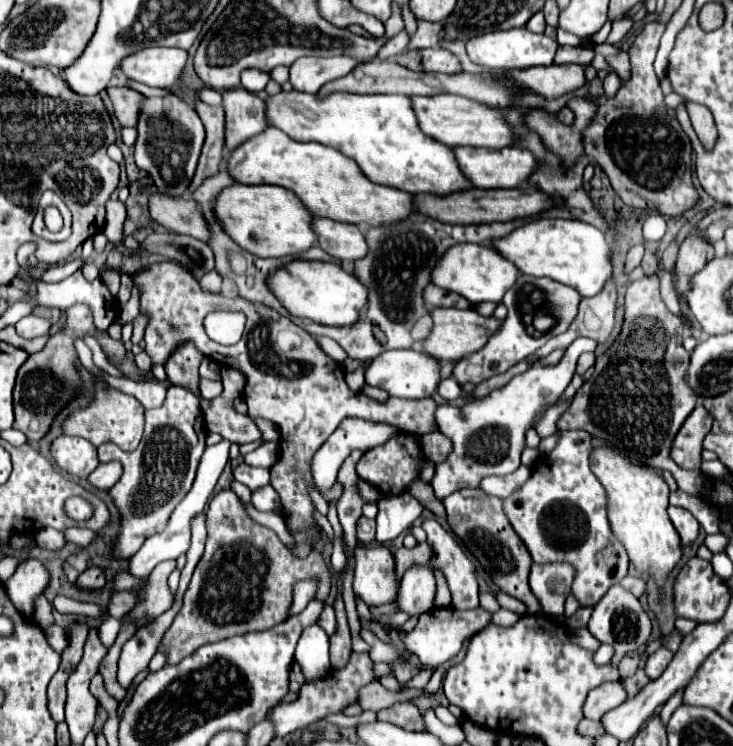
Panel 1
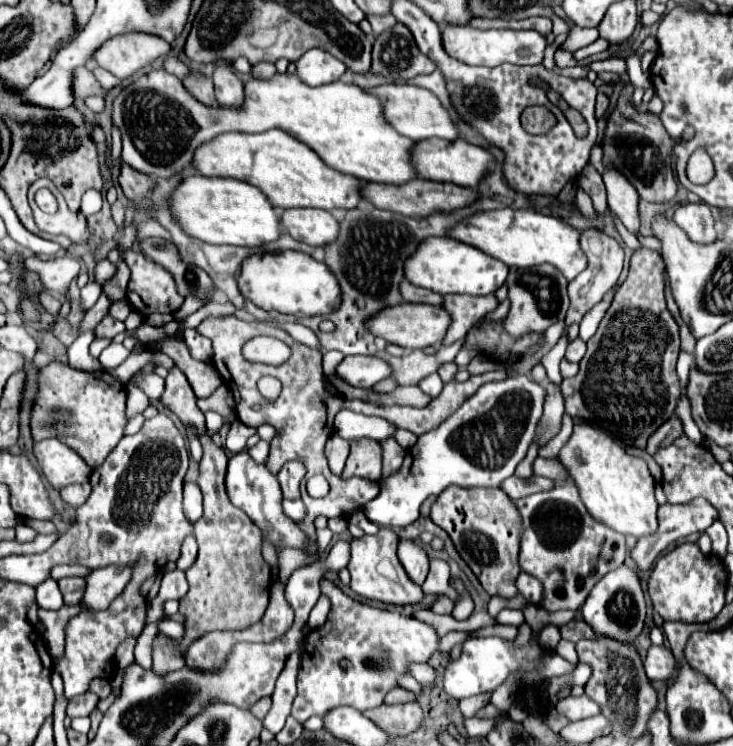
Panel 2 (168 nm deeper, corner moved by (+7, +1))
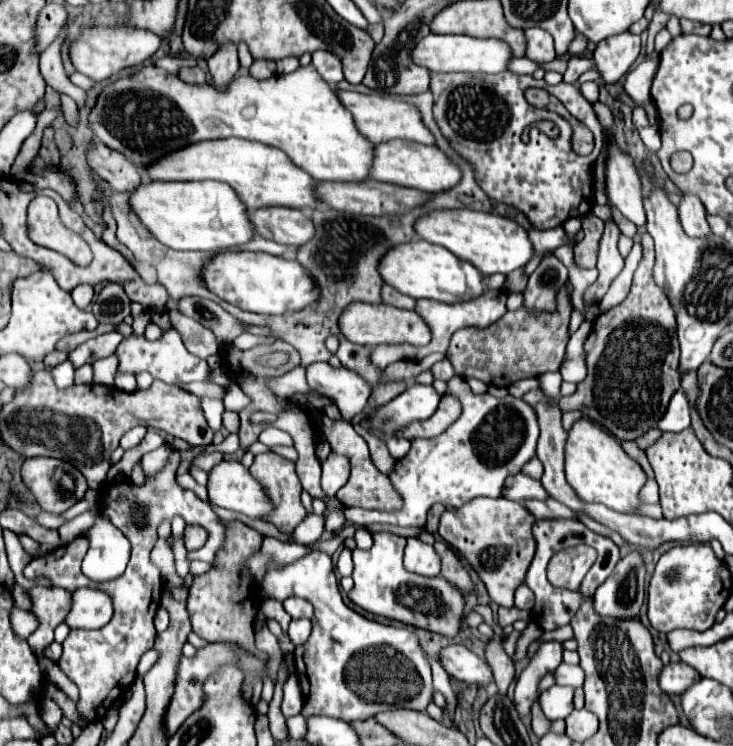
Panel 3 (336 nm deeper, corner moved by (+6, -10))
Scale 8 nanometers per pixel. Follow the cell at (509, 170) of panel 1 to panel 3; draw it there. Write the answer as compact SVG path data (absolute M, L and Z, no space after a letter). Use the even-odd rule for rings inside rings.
M395 139L377 145L371 177L377 181L395 183L401 187L413 187L427 193L443 193L461 181L461 169L449 157L445 157L445 153L439 147Z

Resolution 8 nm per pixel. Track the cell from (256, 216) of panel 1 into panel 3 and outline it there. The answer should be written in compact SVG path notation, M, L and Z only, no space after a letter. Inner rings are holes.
M151 181L131 193L131 207L143 225L167 247L181 251L227 251L253 241L255 227L239 195L219 181Z

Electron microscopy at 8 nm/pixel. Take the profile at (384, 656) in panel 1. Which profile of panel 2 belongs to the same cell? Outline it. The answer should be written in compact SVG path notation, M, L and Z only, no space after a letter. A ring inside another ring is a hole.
M414 664L412 666L412 676L420 684L432 684L436 680L436 668L432 668L430 664Z

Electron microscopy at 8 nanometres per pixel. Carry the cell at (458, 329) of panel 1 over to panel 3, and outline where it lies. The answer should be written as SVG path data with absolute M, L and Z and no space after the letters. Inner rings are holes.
M351 303L341 319L341 333L351 339L353 343L367 345L367 347L377 347L377 345L401 345L409 343L415 347L423 347L431 341L431 331L425 319L421 319L415 311L405 311L397 309L393 305L369 305L369 303Z

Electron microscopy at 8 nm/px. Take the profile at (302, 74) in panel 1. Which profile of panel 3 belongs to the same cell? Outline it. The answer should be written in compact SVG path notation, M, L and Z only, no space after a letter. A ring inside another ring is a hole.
M315 51L313 57L311 57L311 65L321 75L321 79L325 79L329 85L337 85L339 81L343 81L341 63L339 63L339 59L333 53L329 53L329 51Z

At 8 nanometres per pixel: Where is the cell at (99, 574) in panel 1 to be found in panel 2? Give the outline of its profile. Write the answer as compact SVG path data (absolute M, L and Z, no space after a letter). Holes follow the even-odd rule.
M60 578L58 586L64 596L64 604L80 604L84 594L84 578Z

